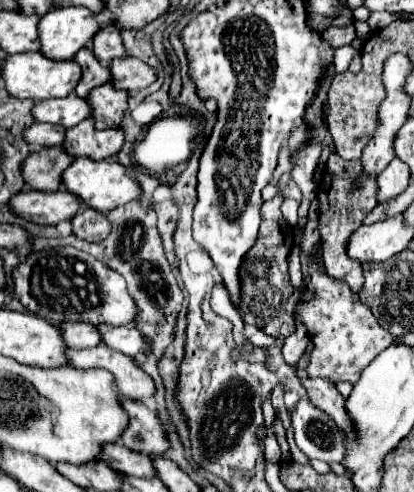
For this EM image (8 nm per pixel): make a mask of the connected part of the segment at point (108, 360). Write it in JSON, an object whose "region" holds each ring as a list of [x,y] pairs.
{"region":[[[96,345],[92,349],[76,351],[76,349],[66,349],[68,365],[78,367],[78,369],[90,369],[90,367],[100,367],[106,369],[114,375],[114,387],[120,397],[124,399],[150,399],[154,395],[154,383],[140,367],[134,365],[132,357],[126,357],[120,351],[108,349],[104,345]]]}

